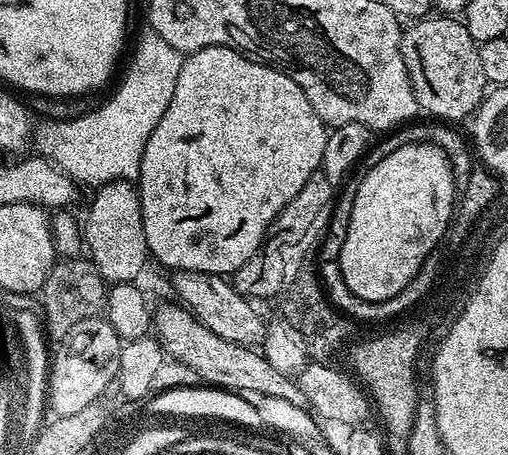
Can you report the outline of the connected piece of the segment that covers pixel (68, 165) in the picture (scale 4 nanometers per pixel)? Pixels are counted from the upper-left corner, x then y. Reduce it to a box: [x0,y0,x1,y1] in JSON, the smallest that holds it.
[35,32,183,187]

